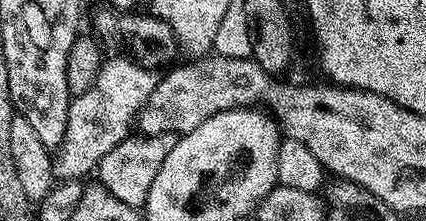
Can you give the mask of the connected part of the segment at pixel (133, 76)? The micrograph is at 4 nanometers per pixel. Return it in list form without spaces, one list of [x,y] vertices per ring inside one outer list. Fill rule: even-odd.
[[[132,56],[113,57],[102,64],[93,88],[76,94],[69,102],[67,131],[53,158],[53,175],[58,182],[81,181],[123,138],[130,136],[137,115],[155,91],[159,77],[152,68],[142,67]]]

